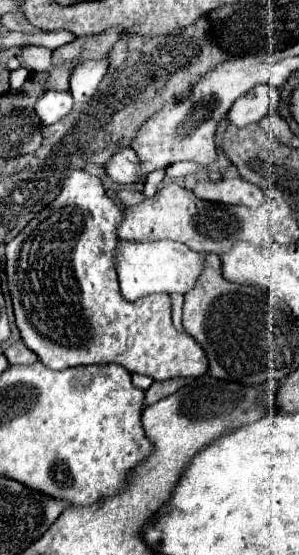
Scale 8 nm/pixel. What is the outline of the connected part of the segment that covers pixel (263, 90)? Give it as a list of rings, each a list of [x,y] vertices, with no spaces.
[[[261,84],[257,88],[251,88],[247,94],[235,100],[231,106],[227,118],[231,124],[243,128],[247,124],[259,122],[271,112],[277,112],[281,106],[281,94],[277,88],[269,84]]]

